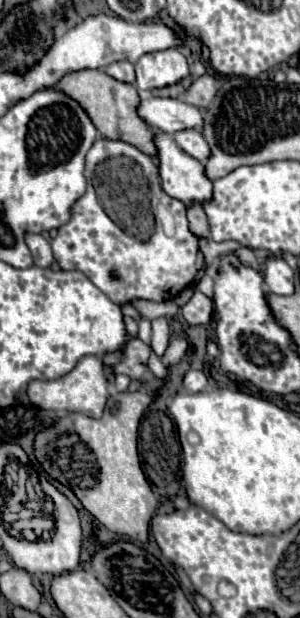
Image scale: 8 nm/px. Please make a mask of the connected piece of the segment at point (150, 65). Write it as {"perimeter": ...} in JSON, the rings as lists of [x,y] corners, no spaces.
{"perimeter":[[[169,48],[139,58],[139,62],[135,64],[135,74],[139,90],[165,88],[189,76],[189,64],[179,50]]]}

